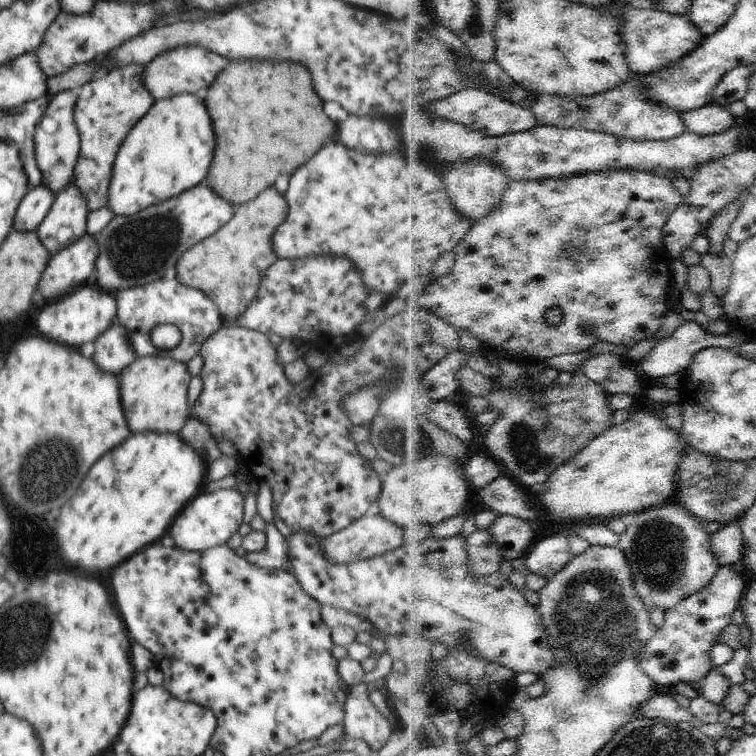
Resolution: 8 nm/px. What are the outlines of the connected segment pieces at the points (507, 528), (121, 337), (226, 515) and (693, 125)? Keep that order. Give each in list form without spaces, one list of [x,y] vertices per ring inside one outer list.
[[[514,515],[496,518],[490,527],[496,542],[504,551],[505,560],[522,563],[536,538],[536,530],[531,521]]]
[[[117,320],[106,332],[98,336],[94,346],[96,364],[102,370],[108,370],[110,374],[118,374],[122,368],[128,368],[137,357],[126,328],[122,328]]]
[[[220,488],[214,492],[198,493],[172,522],[170,536],[176,540],[176,546],[180,546],[186,552],[204,552],[208,548],[222,546],[237,533],[243,523],[243,506],[244,498],[235,488]]]
[[[712,103],[685,113],[686,133],[700,136],[722,134],[738,124],[737,117],[728,107]]]

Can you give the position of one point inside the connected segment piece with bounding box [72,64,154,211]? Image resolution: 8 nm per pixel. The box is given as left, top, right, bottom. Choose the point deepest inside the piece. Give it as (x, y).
(107, 108)

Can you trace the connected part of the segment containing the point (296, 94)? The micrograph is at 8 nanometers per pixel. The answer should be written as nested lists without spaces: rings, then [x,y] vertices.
[[[232,60],[208,88],[206,106],[218,136],[218,156],[208,172],[208,184],[234,204],[250,202],[266,186],[274,184],[280,174],[290,174],[302,166],[318,148],[322,148],[326,140],[330,140],[336,130],[334,122],[322,112],[322,100],[312,86],[310,70],[290,60]]]

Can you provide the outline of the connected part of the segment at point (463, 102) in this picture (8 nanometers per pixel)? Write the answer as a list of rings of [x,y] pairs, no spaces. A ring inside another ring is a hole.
[[[468,88],[464,92],[458,92],[452,98],[438,100],[434,102],[434,113],[442,118],[454,120],[460,124],[470,126],[474,130],[486,132],[493,137],[506,136],[507,134],[516,134],[517,132],[528,132],[538,126],[538,118],[532,112],[532,109],[520,107],[507,99],[501,99],[490,92],[484,92],[478,88]]]

